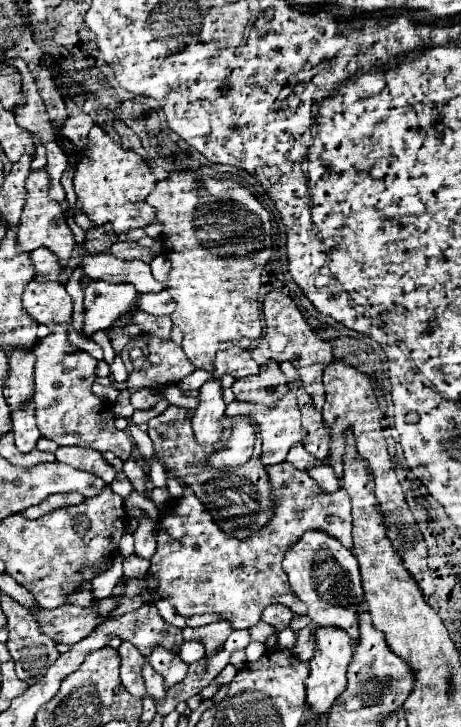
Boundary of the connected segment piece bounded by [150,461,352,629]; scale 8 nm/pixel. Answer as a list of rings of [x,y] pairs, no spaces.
[[[286,461],[266,466],[265,470],[274,490],[276,513],[258,535],[244,541],[226,537],[188,487],[172,515],[162,519],[158,529],[158,549],[152,557],[150,571],[160,577],[160,597],[170,599],[180,615],[194,617],[220,613],[224,619],[230,619],[236,629],[254,627],[260,621],[264,607],[272,603],[282,603],[292,609],[292,613],[304,615],[306,607],[296,599],[288,577],[280,567],[286,549],[294,545],[306,529],[334,533],[342,545],[352,549],[350,499],[344,489],[328,495],[306,471],[298,471]]]

